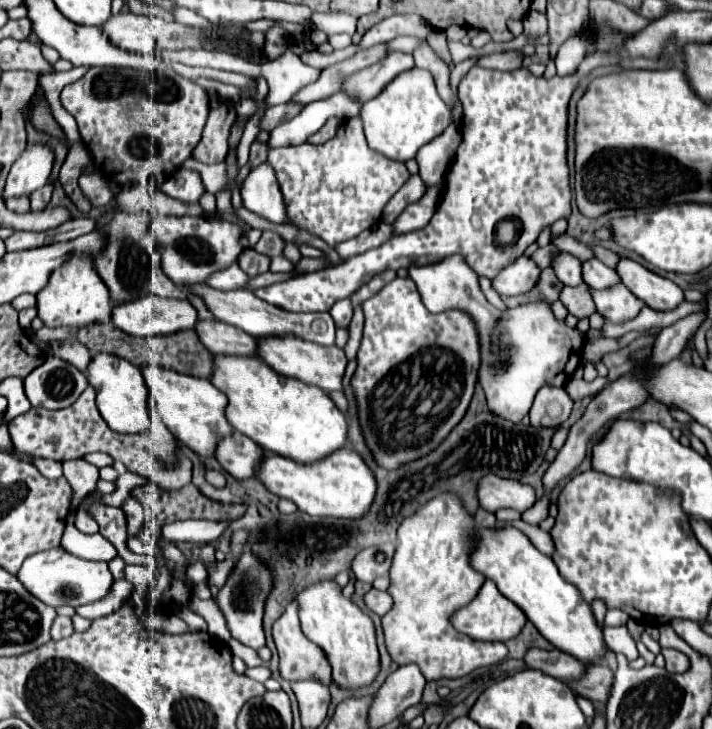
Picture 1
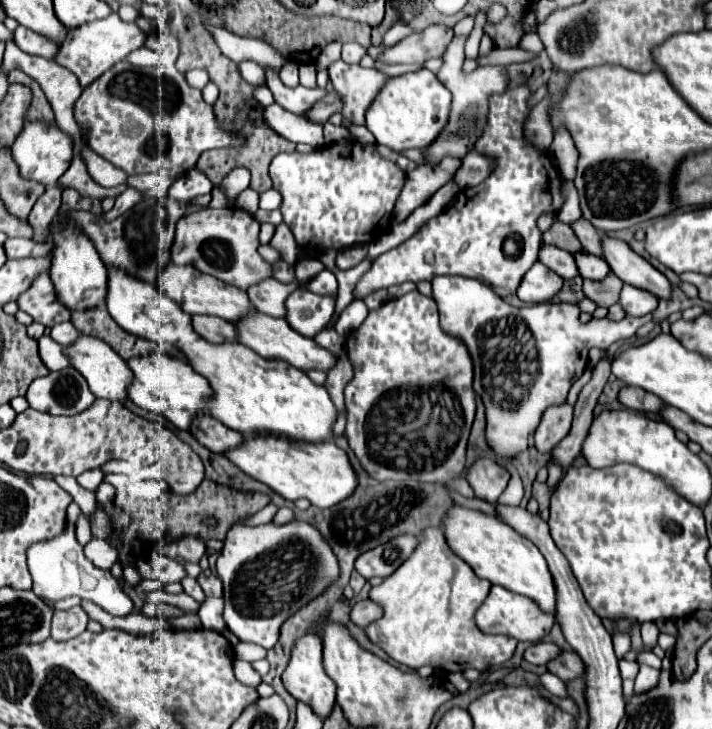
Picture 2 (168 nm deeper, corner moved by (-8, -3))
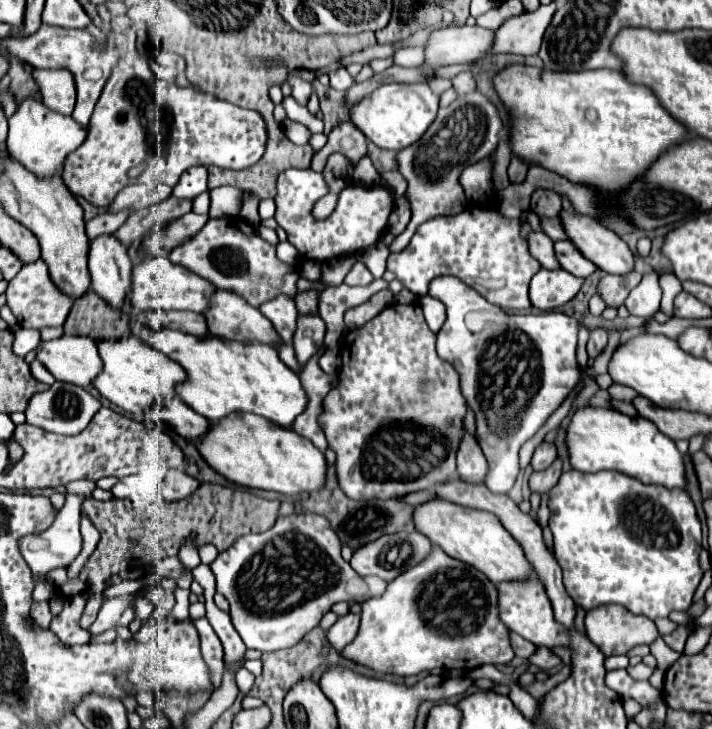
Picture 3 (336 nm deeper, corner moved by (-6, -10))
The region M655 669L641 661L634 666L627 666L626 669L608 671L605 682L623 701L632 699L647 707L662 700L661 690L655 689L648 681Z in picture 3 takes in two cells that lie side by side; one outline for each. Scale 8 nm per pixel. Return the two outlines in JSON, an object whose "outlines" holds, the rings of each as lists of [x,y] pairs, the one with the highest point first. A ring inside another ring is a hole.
{"outlines":[[[[641,661],[634,666],[627,666],[626,671],[634,680],[648,681],[655,669],[656,668],[651,668],[651,666],[647,666],[645,662]]],[[[626,669],[608,671],[605,676],[608,688],[615,690],[620,698],[636,700],[641,706],[657,703],[662,700],[660,691],[651,686],[649,681],[634,680]]]]}

